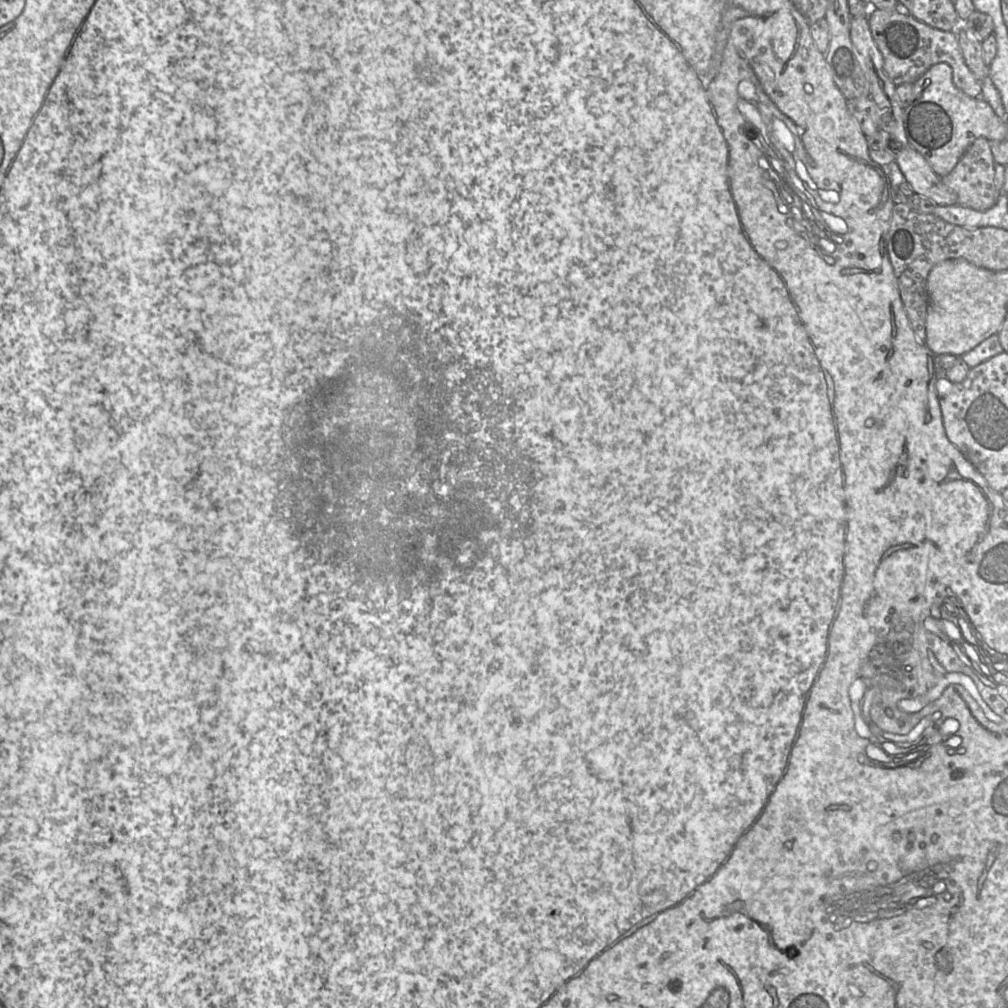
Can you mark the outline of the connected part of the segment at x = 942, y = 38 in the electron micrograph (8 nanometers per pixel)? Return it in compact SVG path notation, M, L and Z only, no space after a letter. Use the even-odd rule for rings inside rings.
M875 8L867 17L873 39L884 59L884 70L889 79L898 86L913 84L932 65L947 63L952 68L954 85L972 98L981 98L982 81L978 80L965 63L958 36L927 25L909 14L895 10Z

